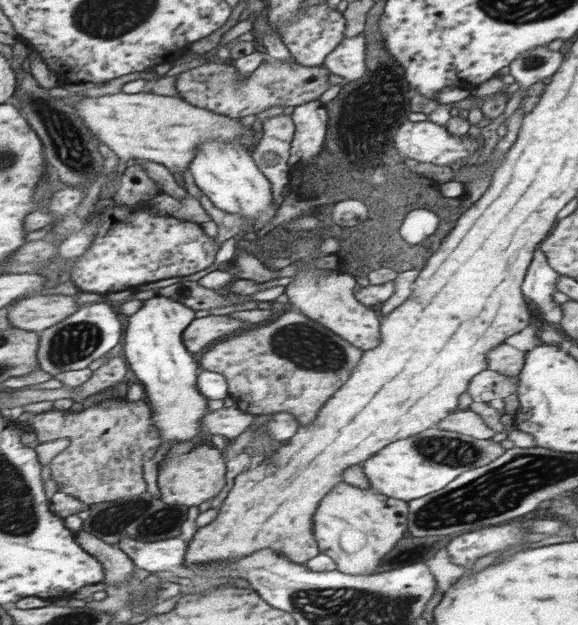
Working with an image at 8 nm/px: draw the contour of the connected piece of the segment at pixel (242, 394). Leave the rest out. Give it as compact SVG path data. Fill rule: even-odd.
M288 308L278 319L206 349L201 361L204 370L226 376L231 397L241 409L254 415L292 413L306 426L317 420L324 403L349 381L363 353L322 323Z

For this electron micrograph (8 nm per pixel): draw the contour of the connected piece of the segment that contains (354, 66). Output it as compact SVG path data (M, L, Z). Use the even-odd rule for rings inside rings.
M363 33L356 37L345 37L345 40L329 54L324 62L325 67L336 76L342 76L346 82L354 82L364 76L365 38Z

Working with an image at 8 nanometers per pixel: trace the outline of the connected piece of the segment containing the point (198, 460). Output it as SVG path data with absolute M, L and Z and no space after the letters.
M200 444L185 455L178 455L174 461L164 462L158 476L162 498L168 504L200 506L210 498L218 496L228 486L228 464L225 450Z

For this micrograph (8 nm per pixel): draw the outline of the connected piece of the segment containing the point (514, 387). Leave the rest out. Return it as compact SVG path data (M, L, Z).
M489 368L470 379L467 393L476 402L490 402L496 398L506 398L518 390L518 377L508 377Z

